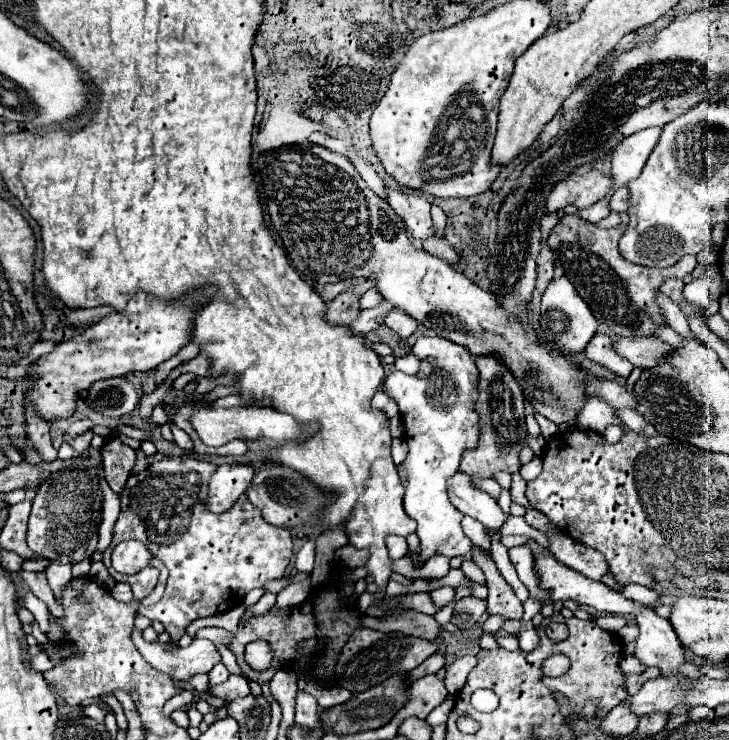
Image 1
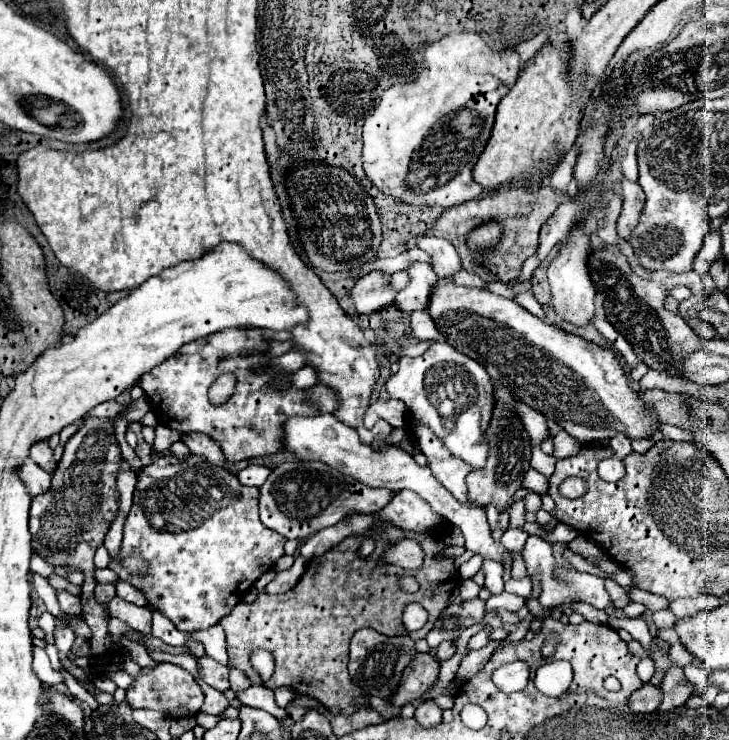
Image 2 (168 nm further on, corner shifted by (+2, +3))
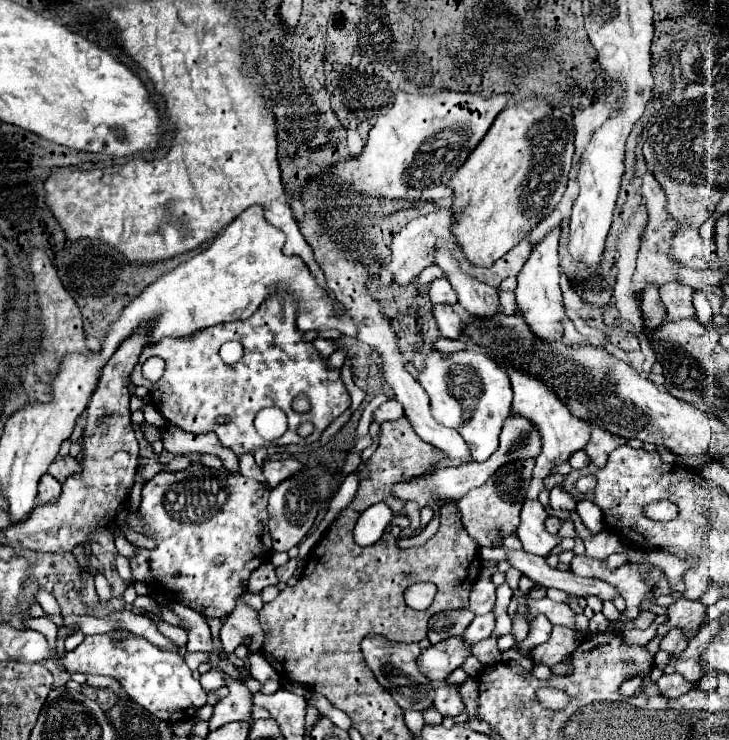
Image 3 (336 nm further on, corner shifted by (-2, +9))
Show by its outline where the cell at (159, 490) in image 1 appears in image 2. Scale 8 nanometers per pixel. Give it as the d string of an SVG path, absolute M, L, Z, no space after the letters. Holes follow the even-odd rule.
M175 455L159 457L153 465L141 469L137 475L133 505L123 531L123 545L115 559L111 557L109 569L121 579L129 581L129 573L121 567L121 559L137 547L149 563L151 577L137 577L135 581L139 583L135 583L135 587L145 595L149 607L171 619L179 631L193 633L209 629L243 599L243 595L265 571L277 563L279 557L283 557L285 539L261 523L257 499L257 487L241 485L231 471L211 465L201 455L189 455L181 459Z

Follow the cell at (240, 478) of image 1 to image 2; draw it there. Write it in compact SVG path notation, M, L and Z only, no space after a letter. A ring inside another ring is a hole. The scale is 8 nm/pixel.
M247 465L245 469L237 471L237 479L241 485L253 485L253 487L259 487L263 485L263 481L267 479L267 473L271 473L271 469L263 467L263 465Z

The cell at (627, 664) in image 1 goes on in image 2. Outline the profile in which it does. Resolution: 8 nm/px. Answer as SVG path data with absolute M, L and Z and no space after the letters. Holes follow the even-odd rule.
M643 657L643 659L639 661L639 665L637 665L637 675L641 677L643 683L647 683L647 681L651 679L651 675L653 675L653 661L651 661L649 657Z

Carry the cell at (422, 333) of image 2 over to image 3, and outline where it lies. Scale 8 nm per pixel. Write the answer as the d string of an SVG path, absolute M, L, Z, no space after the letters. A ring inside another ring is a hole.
M435 305L433 315L437 319L439 331L447 339L459 339L463 335L463 319L453 305Z

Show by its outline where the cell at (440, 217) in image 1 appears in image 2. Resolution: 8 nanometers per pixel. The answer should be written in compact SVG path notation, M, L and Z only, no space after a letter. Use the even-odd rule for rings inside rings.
M487 282L487 289L497 295L504 296L507 299L514 300L516 292L512 291L502 282Z

